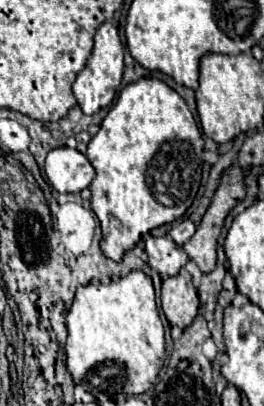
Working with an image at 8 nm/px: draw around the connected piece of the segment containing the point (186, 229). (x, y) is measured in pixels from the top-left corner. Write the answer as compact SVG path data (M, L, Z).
M182 219L182 221L176 221L170 229L170 237L176 241L176 245L184 245L192 235L194 235L196 227L190 219Z

